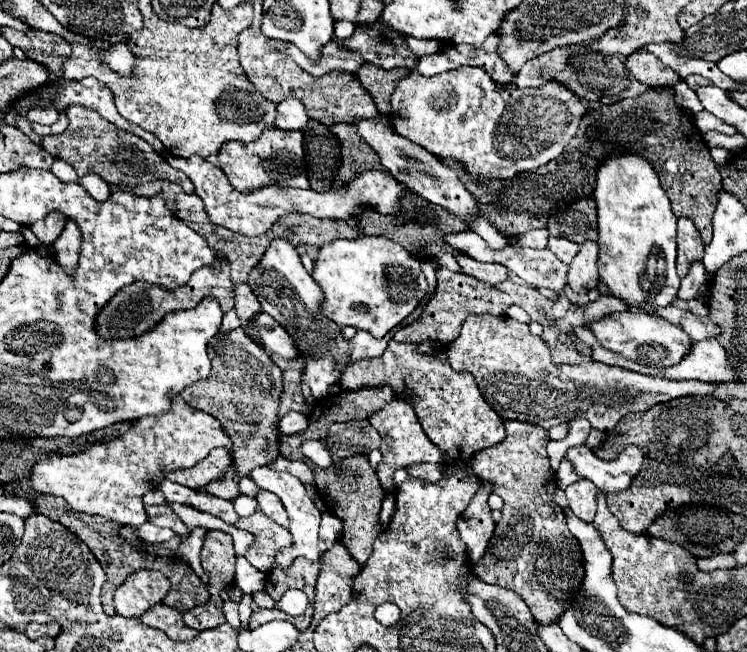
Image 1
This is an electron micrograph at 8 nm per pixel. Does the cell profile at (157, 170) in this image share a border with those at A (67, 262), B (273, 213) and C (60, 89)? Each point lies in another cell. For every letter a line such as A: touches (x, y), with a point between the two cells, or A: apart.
A: apart
B: touches (181, 172)
C: touches (117, 126)

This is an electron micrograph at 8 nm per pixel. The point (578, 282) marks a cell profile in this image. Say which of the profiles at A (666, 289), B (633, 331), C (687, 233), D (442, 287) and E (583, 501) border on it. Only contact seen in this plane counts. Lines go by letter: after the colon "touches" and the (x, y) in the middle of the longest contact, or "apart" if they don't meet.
A: touches (597, 261)
B: apart
C: apart
D: apart
E: apart

